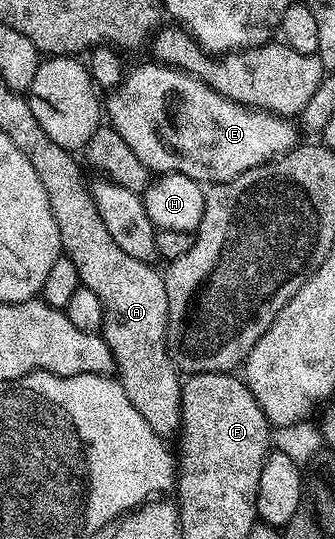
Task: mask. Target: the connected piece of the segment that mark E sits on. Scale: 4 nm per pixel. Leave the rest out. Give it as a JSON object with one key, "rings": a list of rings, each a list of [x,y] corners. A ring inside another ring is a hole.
{"rings":[[[162,61],[143,63],[135,72],[128,74],[123,83],[106,100],[105,115],[109,126],[125,140],[125,145],[152,173],[184,175],[204,185],[228,183],[241,173],[264,163],[272,163],[282,155],[288,155],[300,142],[301,131],[285,115],[262,111],[260,107],[246,107],[229,97],[217,93],[208,83],[201,81],[190,71],[180,71]]]}

